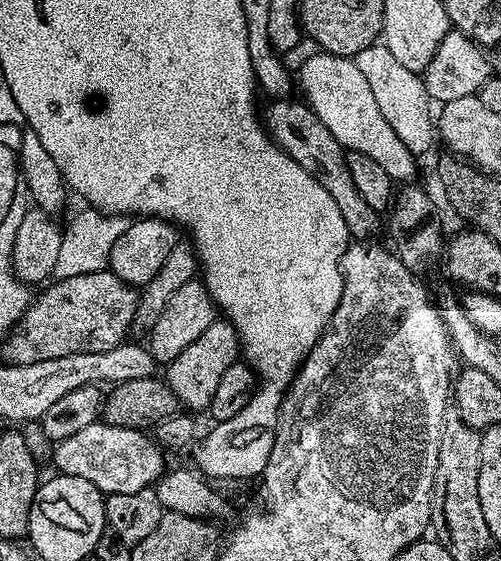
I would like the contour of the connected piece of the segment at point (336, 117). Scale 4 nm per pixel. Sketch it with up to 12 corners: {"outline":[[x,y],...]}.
{"outline":[[350,57],[301,63],[298,89],[345,150],[411,182],[417,158]]}

